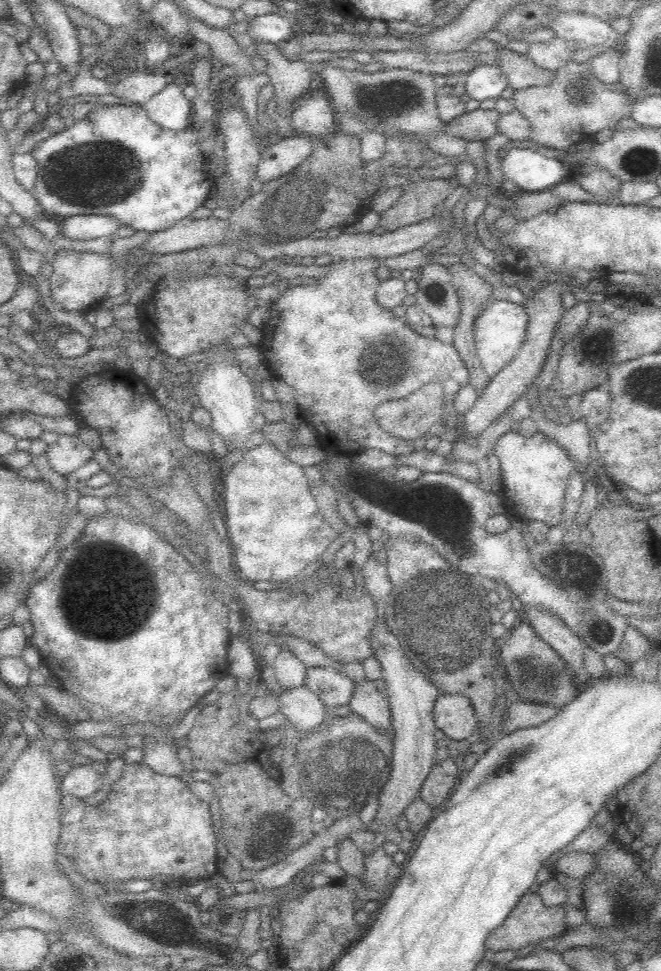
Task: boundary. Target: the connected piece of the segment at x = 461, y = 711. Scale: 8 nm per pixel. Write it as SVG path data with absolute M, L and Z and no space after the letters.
M441 693L436 697L433 708L436 728L441 730L452 745L466 744L478 725L478 716L470 699L464 694Z

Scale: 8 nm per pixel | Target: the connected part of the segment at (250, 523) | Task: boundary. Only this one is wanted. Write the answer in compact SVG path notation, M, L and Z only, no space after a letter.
M262 442L256 446L254 449L249 449L244 452L242 460L237 462L229 471L226 476L225 483L221 483L220 488L221 496L224 500L224 508L226 508L226 518L224 518L224 525L228 526L227 536L231 544L233 557L235 559L237 570L239 572L239 578L246 580L247 582L258 582L258 580L267 580L273 584L278 583L297 583L302 584L303 579L306 577L306 568L308 565L316 562L323 562L323 556L326 549L330 544L339 538L339 532L329 526L328 522L323 519L320 514L317 502L315 498L310 494L310 486L312 484L308 483L307 478L304 476L304 471L302 471L302 466L294 463L286 457L286 454L280 452L272 443Z

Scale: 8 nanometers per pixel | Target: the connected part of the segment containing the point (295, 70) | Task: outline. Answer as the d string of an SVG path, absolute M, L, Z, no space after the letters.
M256 40L256 54L266 61L266 74L274 86L274 98L278 112L290 108L290 104L303 93L310 91L310 82L315 75L310 71L311 64L299 60L298 64L286 58L278 44Z

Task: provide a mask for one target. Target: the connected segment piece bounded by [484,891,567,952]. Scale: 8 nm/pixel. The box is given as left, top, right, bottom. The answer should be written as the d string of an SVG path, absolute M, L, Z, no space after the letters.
M528 891L514 910L508 914L506 920L488 934L488 938L484 942L485 950L492 950L492 952L500 952L502 950L518 951L520 948L528 946L528 944L537 944L542 942L542 940L559 938L564 934L567 927L564 917L566 908L565 906L547 908L537 893L532 894L532 892Z

